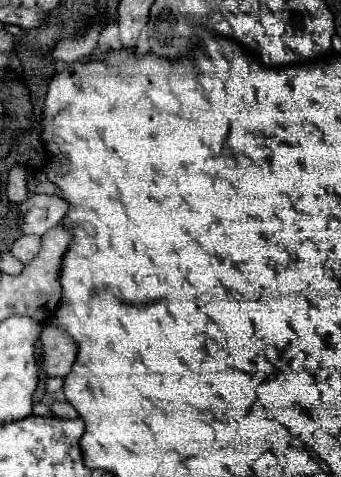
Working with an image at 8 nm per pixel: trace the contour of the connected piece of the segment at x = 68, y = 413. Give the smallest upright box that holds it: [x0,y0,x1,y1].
[52,403,78,419]

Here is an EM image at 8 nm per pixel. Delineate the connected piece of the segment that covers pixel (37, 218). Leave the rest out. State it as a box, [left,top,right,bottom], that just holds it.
[20,195,70,235]

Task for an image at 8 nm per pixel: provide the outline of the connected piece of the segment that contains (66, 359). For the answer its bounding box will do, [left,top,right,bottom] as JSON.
[42,327,78,377]

